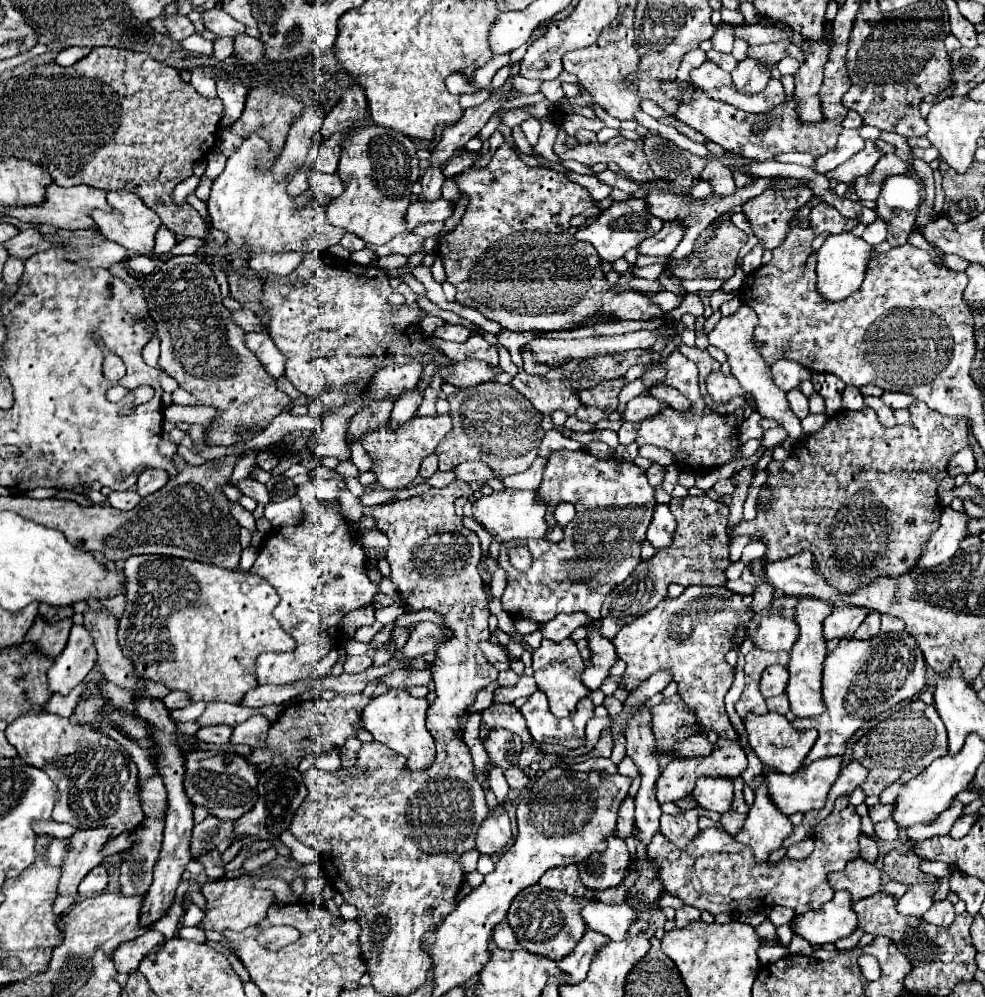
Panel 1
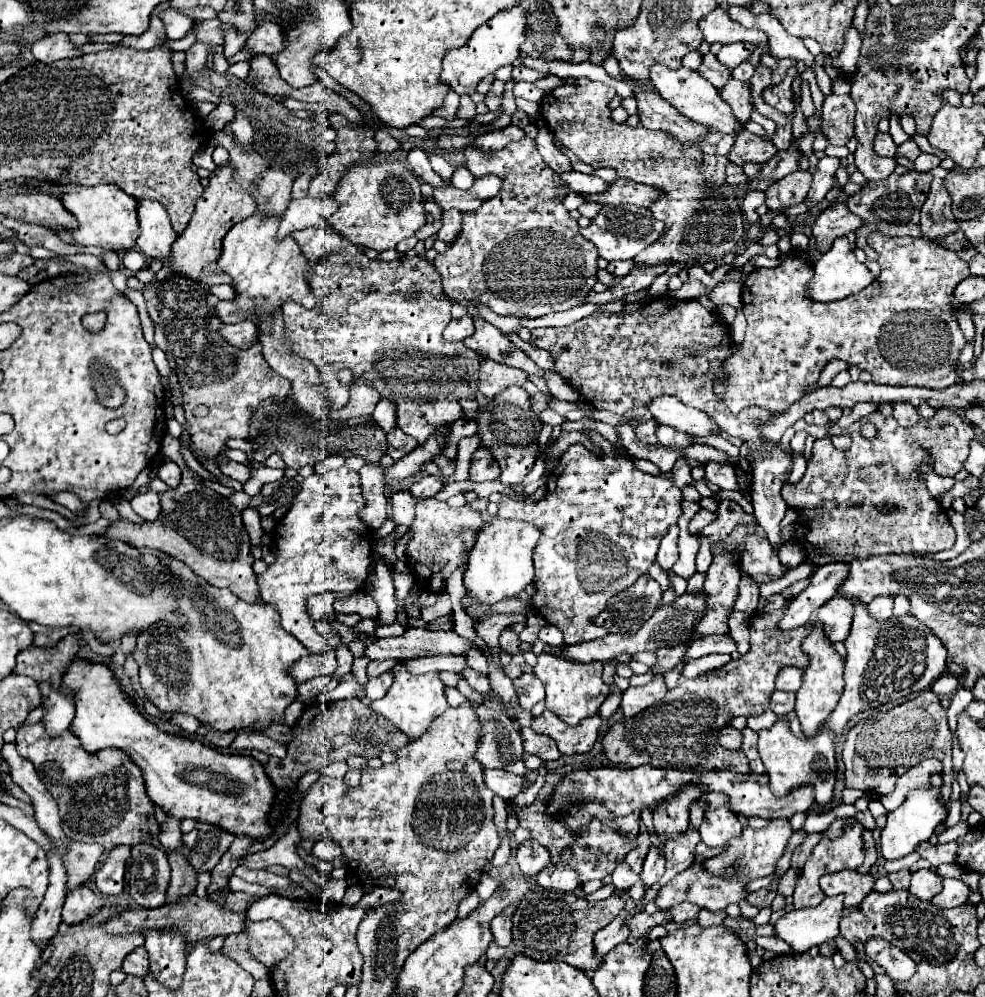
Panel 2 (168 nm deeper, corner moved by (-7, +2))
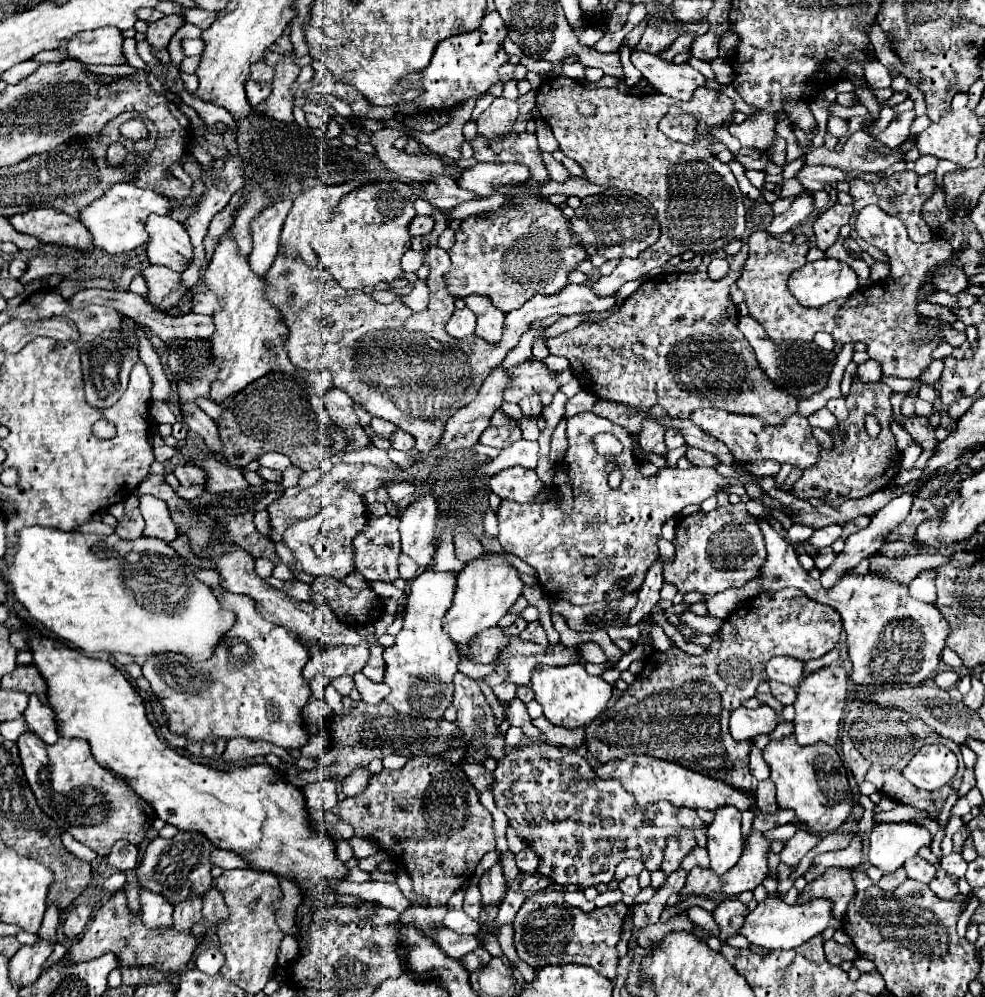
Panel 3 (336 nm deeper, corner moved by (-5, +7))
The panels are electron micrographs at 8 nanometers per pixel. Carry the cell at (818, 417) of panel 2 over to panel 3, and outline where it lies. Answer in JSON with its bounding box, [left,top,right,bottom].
[809,408,839,430]

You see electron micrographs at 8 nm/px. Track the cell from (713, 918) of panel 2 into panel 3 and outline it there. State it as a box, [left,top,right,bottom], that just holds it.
[713,900,749,940]

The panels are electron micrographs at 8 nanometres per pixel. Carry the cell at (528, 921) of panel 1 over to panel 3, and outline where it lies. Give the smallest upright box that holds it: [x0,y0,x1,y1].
[513,900,627,980]

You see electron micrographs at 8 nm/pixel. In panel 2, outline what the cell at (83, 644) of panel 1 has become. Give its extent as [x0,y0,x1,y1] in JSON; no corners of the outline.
[41,683,75,737]

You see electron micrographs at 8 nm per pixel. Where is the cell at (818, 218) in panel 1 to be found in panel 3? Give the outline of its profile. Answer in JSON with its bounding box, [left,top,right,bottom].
[813,202,853,250]

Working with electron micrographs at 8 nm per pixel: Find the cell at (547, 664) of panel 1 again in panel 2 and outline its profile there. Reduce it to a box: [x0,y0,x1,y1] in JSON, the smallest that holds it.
[533,653,609,725]

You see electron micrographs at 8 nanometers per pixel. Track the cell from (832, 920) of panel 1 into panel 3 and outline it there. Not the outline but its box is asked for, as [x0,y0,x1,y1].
[741,896,841,950]

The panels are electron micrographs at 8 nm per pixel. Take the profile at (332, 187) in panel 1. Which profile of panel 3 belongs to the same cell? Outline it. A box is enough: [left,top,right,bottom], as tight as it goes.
[249,198,293,274]

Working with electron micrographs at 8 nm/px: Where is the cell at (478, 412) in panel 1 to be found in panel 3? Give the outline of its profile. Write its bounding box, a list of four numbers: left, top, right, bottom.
[489,464,543,504]

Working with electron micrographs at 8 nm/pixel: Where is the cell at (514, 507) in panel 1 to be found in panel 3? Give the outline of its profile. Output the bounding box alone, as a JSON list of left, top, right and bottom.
[443,552,525,646]

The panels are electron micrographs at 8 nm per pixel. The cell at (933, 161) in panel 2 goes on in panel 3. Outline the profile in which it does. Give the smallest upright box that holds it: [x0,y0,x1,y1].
[915,156,937,176]

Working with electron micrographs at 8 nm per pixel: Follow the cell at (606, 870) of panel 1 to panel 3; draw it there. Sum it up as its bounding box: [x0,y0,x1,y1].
[619,876,639,898]

